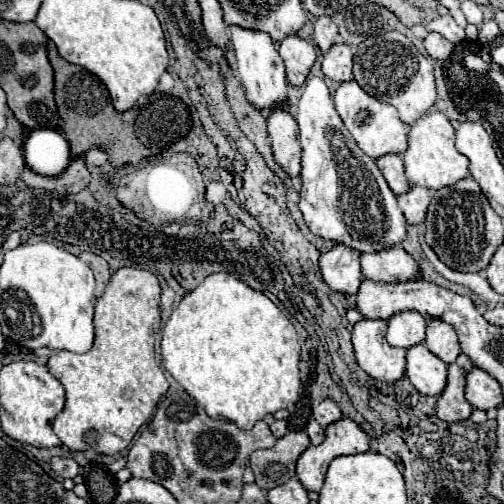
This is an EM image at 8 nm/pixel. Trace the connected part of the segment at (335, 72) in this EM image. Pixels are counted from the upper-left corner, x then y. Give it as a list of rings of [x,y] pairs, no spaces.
[[[334,43],[322,59],[322,73],[338,83],[352,79],[352,49],[346,43]]]

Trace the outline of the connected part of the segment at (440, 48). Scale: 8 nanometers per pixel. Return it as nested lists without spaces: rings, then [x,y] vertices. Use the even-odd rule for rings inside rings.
[[[428,33],[424,39],[424,47],[432,59],[448,59],[454,51],[454,43],[450,43],[440,33]]]

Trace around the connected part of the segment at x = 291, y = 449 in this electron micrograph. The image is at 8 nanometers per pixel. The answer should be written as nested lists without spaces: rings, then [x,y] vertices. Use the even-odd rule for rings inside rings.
[[[290,431],[276,441],[270,449],[258,449],[250,455],[250,467],[256,475],[256,483],[262,489],[272,489],[290,481],[296,473],[296,459],[306,451],[310,439],[304,431]]]

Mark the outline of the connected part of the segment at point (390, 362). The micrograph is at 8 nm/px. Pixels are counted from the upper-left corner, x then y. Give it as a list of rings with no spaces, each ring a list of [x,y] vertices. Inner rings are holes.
[[[362,319],[354,325],[352,345],[360,369],[382,383],[396,383],[406,373],[406,351],[388,345],[386,321]]]

